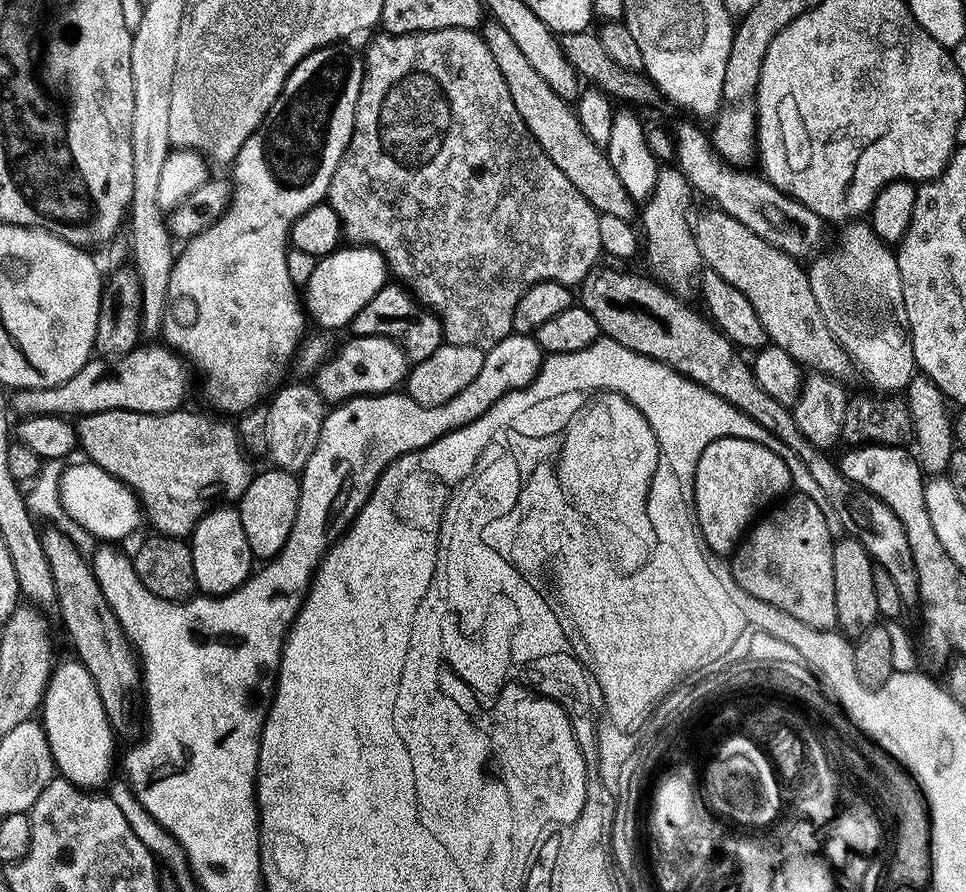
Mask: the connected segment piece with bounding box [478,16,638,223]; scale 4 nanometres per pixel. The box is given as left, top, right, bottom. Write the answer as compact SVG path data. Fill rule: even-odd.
M491 16L481 21L478 29L486 42L487 49L498 65L499 73L510 89L514 106L518 109L532 137L542 146L542 150L554 162L558 170L570 179L571 184L601 215L606 214L624 219L628 223L638 216L637 201L626 194L625 187L618 179L613 166L610 165L607 153L586 134L577 111L567 102L565 97L550 86L526 59L526 54L515 45L514 38L507 33L500 20Z

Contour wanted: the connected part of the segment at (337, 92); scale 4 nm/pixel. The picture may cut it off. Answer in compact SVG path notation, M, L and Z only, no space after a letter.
M344 42L327 44L325 48L319 48L311 52L302 62L298 62L296 69L286 78L274 106L266 114L266 118L258 126L250 138L238 150L234 163L231 165L230 179L232 181L232 200L228 203L228 208L220 217L213 222L206 230L191 237L184 249L178 252L175 257L175 264L172 268L169 280L168 305L165 310L165 320L162 340L173 352L184 357L185 361L191 362L208 379L208 400L213 404L215 411L220 414L224 412L236 412L243 414L259 405L265 398L271 397L276 389L281 387L285 379L284 371L290 368L295 361L296 353L299 352L301 344L306 339L304 332L304 322L306 323L305 305L302 303L301 293L296 293L296 284L292 281L292 272L288 269L288 252L290 253L290 233L292 223L306 210L310 210L314 205L321 203L328 195L328 187L334 178L334 170L338 170L338 162L346 150L346 146L352 137L354 130L354 114L358 106L358 94L362 90L362 78L364 77L364 58L359 51L355 52Z

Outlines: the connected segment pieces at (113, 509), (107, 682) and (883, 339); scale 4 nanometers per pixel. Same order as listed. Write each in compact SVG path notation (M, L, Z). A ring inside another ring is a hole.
M91 462L72 464L63 469L60 482L61 502L71 523L85 528L100 542L120 542L142 524L142 509L131 488Z
M64 530L45 531L42 539L46 550L46 562L50 562L50 574L54 574L56 601L64 626L72 639L75 659L90 670L94 686L98 686L98 698L106 710L113 729L120 730L128 724L128 715L132 712L132 695L137 695L142 680L142 668L132 643L126 638L116 613L108 602L92 573L91 563L76 548L74 542Z
M852 222L844 230L844 241L837 248L829 247L821 251L807 265L810 290L813 291L814 302L817 303L817 310L821 314L825 328L832 332L832 336L849 353L855 365L861 371L863 369L880 387L877 389L888 394L896 394L908 387L917 371L914 350L908 335L908 319L904 313L904 283L896 265L896 257L890 251L889 245L885 244L882 238L878 238L871 223Z

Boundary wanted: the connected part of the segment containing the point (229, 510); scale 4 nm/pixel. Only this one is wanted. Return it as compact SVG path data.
M213 506L200 519L198 526L194 526L190 545L194 558L196 586L203 595L230 594L244 585L254 571L254 557L250 550L250 542L246 542L246 530L242 526L239 507Z

